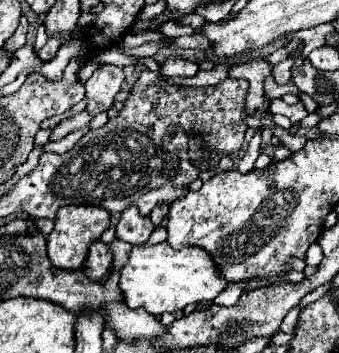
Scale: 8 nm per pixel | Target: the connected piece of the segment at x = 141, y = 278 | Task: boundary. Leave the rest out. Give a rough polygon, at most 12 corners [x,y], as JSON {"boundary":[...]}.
{"boundary":[[132,247],[118,287],[158,317],[216,299],[226,281],[204,249]]}

